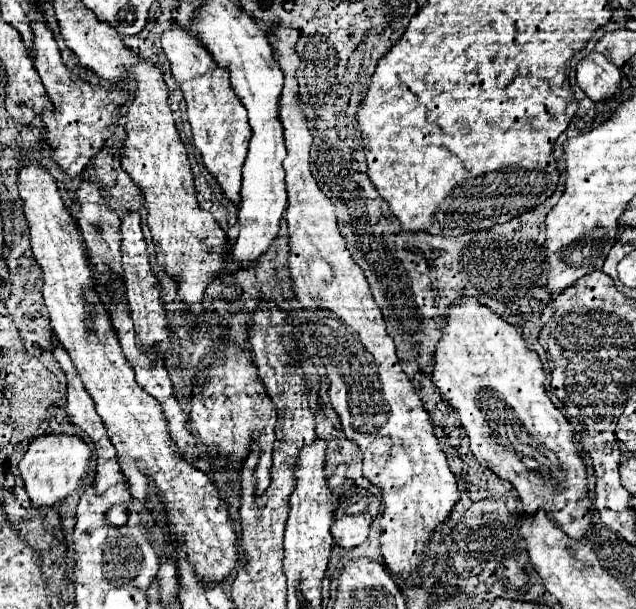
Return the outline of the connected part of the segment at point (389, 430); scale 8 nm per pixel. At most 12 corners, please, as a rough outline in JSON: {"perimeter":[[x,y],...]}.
{"perimeter":[[267,30],[289,278],[329,398],[383,492],[381,554],[417,584],[459,500],[363,270],[311,174],[299,30]]}

